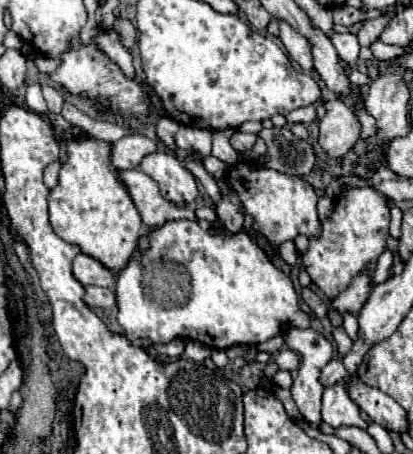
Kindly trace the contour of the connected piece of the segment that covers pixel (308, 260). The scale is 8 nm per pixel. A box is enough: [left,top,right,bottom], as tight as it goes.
[303,187,389,299]

